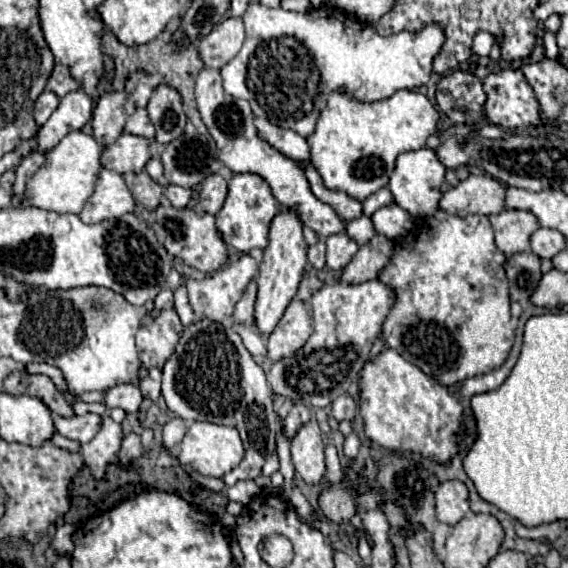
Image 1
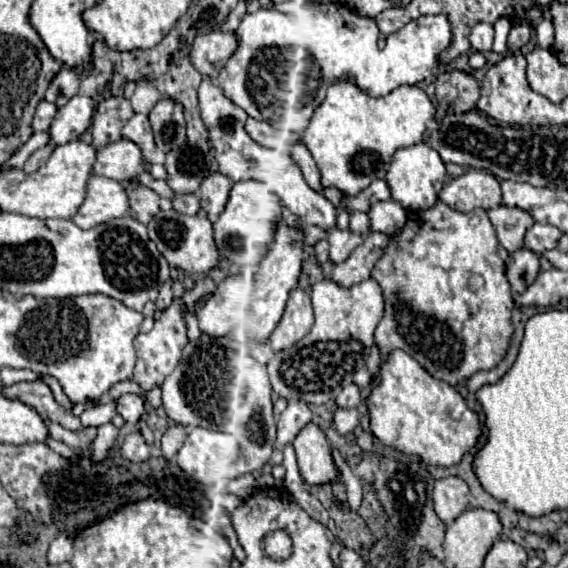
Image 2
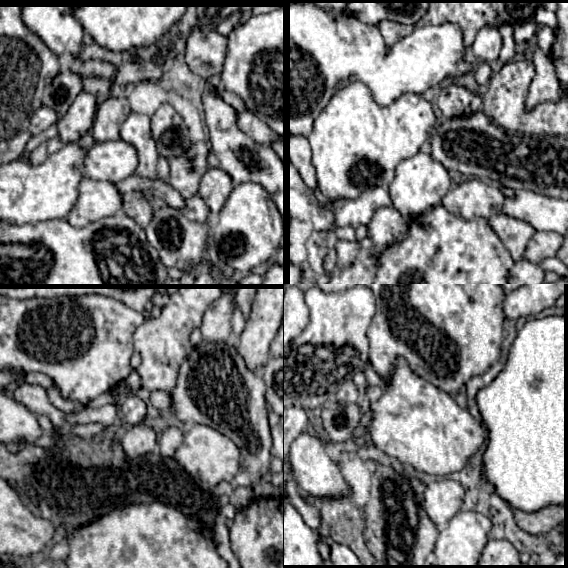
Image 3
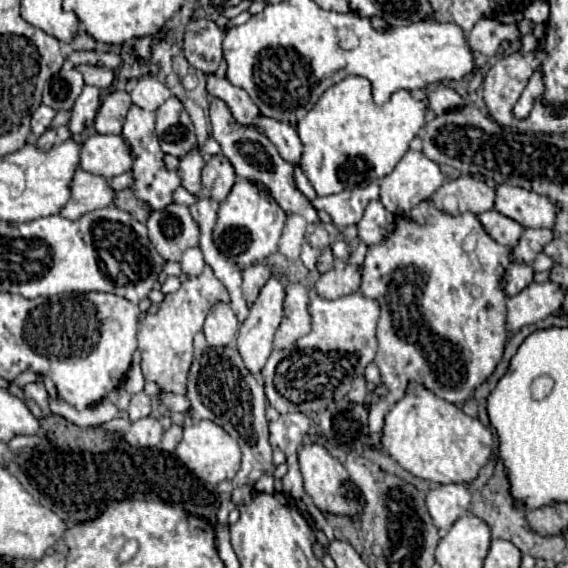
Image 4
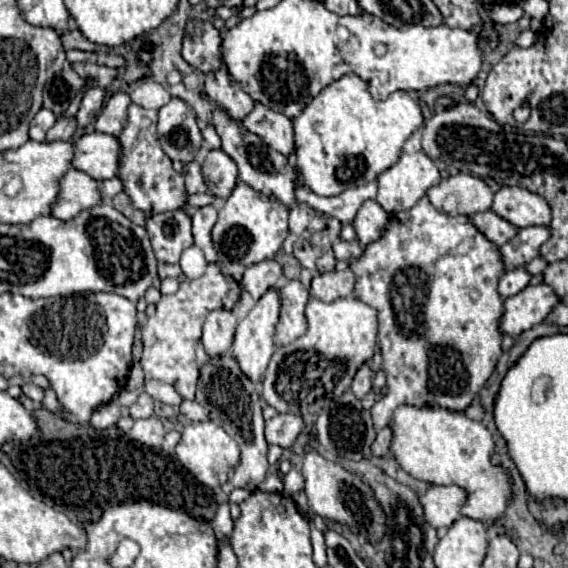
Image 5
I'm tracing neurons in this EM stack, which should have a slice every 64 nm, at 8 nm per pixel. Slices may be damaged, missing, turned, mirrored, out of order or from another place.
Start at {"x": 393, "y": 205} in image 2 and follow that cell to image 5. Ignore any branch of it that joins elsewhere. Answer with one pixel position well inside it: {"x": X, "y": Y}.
{"x": 371, "y": 220}

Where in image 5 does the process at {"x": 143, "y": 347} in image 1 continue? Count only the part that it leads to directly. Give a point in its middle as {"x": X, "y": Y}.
{"x": 170, "y": 338}

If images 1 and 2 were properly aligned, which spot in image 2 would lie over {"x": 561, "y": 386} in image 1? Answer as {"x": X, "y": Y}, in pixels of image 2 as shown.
{"x": 562, "y": 380}

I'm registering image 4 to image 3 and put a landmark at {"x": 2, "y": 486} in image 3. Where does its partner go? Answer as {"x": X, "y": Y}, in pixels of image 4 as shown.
{"x": 4, "y": 482}

